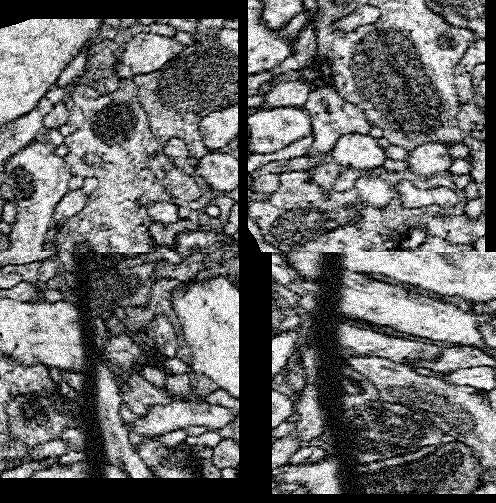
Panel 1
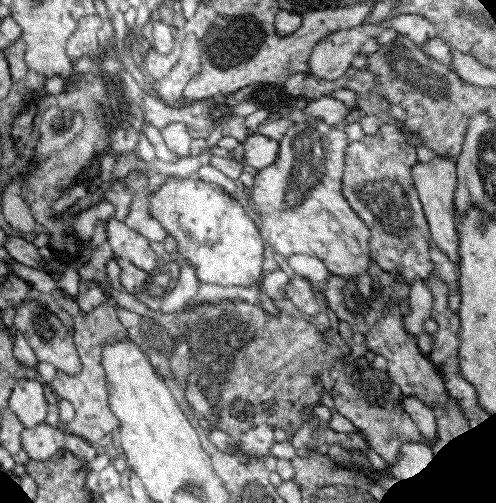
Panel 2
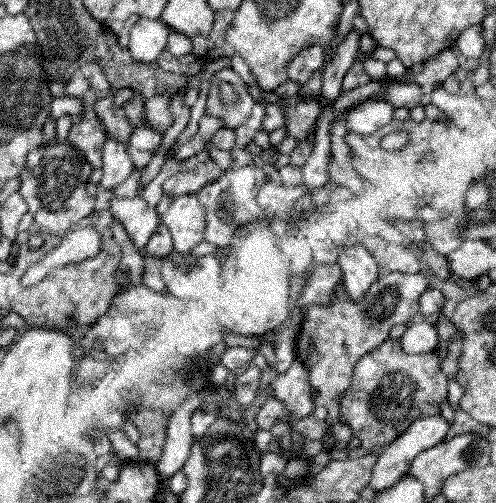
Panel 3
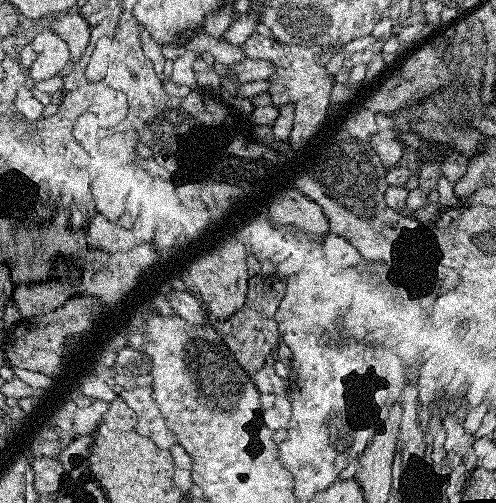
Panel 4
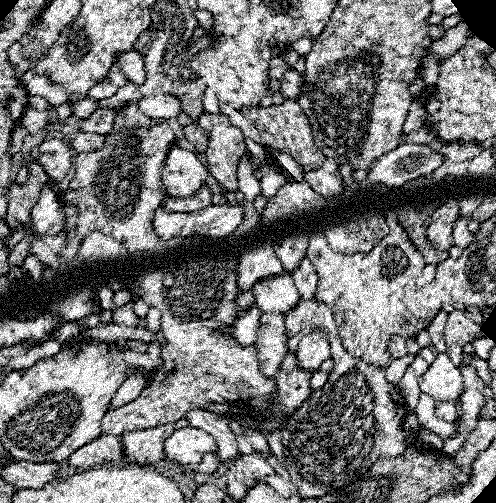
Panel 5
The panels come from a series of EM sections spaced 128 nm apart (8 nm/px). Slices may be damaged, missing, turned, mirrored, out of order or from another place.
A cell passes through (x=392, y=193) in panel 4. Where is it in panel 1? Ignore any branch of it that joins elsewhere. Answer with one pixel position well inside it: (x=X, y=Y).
(x=220, y=126)

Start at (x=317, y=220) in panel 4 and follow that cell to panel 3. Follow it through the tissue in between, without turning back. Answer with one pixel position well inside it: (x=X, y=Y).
(x=360, y=270)

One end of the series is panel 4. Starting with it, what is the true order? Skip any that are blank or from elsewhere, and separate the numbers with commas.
4, 5, 3, 2, 1

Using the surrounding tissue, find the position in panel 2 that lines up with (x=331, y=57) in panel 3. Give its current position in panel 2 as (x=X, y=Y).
(x=102, y=20)

